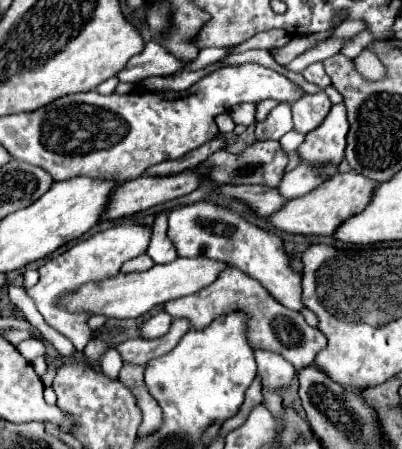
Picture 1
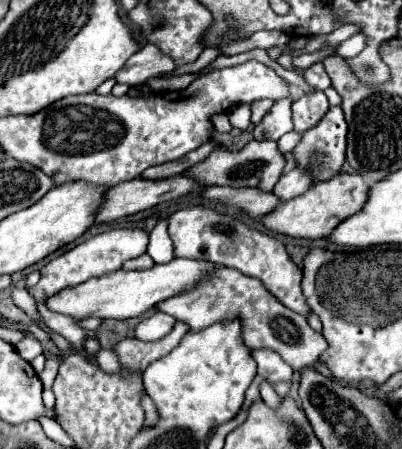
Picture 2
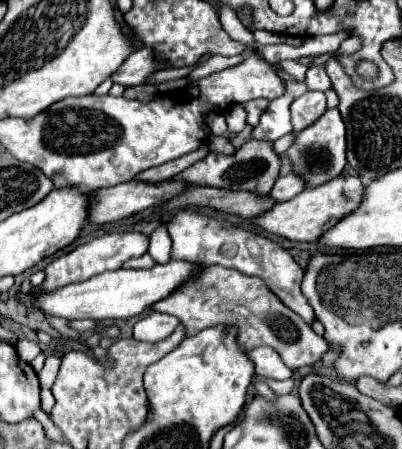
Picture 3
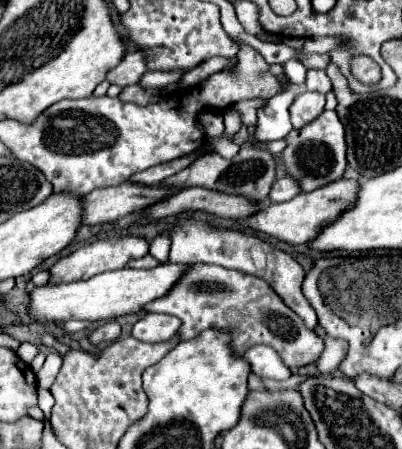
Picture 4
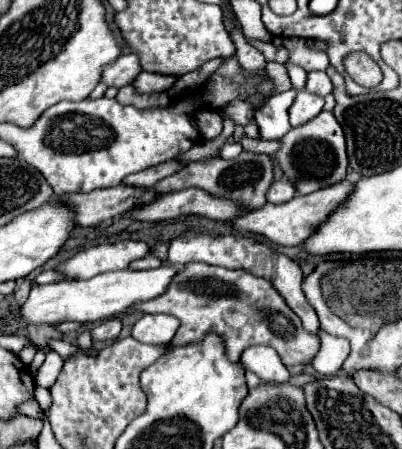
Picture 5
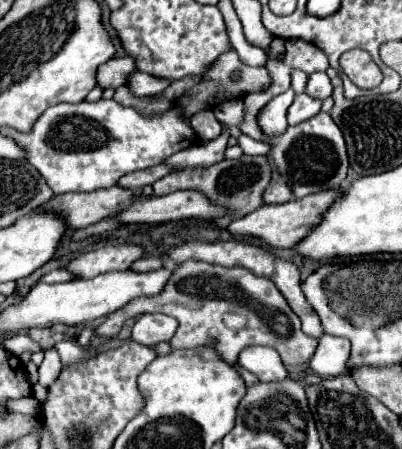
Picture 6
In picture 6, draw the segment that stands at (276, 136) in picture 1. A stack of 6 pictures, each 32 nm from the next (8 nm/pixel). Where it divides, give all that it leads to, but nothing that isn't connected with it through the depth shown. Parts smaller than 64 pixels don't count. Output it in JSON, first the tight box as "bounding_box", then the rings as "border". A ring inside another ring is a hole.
{"bounding_box":[258,90,294,138],"border":[[[286,90],[278,96],[274,96],[260,112],[258,112],[258,124],[264,132],[264,136],[272,138],[272,136],[280,136],[282,132],[286,132],[288,128],[288,120],[286,120],[286,112],[290,108],[290,104],[294,102],[294,90]]]}

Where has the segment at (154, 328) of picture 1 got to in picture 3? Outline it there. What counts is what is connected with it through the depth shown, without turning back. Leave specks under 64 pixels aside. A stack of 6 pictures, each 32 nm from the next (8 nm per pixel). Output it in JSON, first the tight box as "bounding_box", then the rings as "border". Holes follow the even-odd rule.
{"bounding_box":[134,312,178,342],"border":[[[152,312],[150,316],[142,318],[134,326],[134,338],[144,340],[144,342],[158,342],[158,340],[168,338],[176,326],[178,326],[178,318],[174,318],[170,314]]]}

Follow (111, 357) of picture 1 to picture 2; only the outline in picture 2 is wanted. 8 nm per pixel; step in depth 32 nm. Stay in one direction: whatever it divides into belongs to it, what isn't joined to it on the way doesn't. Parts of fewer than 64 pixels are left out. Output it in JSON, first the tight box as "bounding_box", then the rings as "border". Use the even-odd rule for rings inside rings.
{"bounding_box":[96,349,120,373],"border":[[[100,349],[96,355],[96,361],[99,367],[107,373],[116,373],[120,369],[120,363],[112,349]]]}

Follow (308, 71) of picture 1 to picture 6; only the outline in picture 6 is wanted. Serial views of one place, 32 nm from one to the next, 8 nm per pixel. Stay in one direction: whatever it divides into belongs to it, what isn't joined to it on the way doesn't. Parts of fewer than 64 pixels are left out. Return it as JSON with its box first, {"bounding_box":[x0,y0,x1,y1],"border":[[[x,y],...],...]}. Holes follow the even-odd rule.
{"bounding_box":[306,72,332,98],"border":[[[316,72],[316,74],[310,74],[308,76],[308,84],[306,84],[306,92],[314,98],[328,98],[332,94],[332,84],[330,84],[330,78],[326,76],[326,72]]]}

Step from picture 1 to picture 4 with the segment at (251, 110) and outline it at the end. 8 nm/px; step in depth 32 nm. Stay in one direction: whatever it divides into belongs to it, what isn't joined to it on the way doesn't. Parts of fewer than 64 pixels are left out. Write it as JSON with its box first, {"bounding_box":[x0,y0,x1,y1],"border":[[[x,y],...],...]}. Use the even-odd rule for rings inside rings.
{"bounding_box":[224,110,243,132],"border":[[[228,110],[224,114],[224,132],[238,132],[243,126],[240,114],[235,110]]]}

